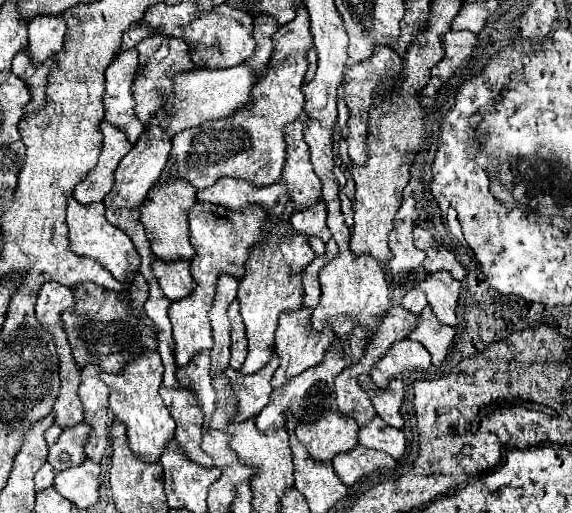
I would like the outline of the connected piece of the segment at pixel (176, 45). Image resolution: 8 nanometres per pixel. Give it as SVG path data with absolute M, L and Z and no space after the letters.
M152 35L148 39L142 39L136 45L138 51L138 69L134 75L134 85L132 85L132 97L134 97L134 111L142 123L148 123L150 117L162 107L164 95L170 93L172 87L172 77L182 73L182 71L192 71L196 65L190 59L188 45L182 43L182 39L174 39L170 35Z

